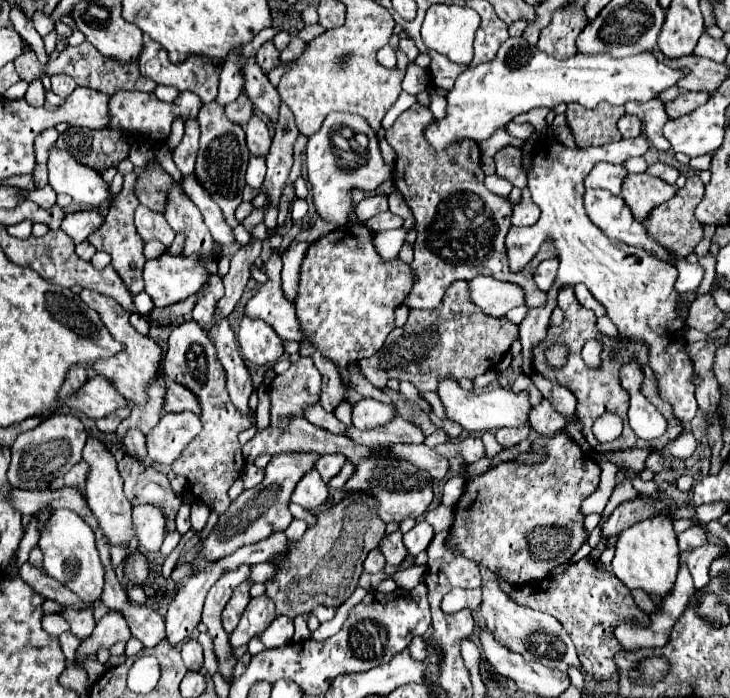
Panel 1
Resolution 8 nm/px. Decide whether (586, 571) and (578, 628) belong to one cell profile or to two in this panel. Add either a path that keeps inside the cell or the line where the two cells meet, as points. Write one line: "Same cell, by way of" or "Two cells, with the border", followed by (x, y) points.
Same cell, by way of (579, 615)

